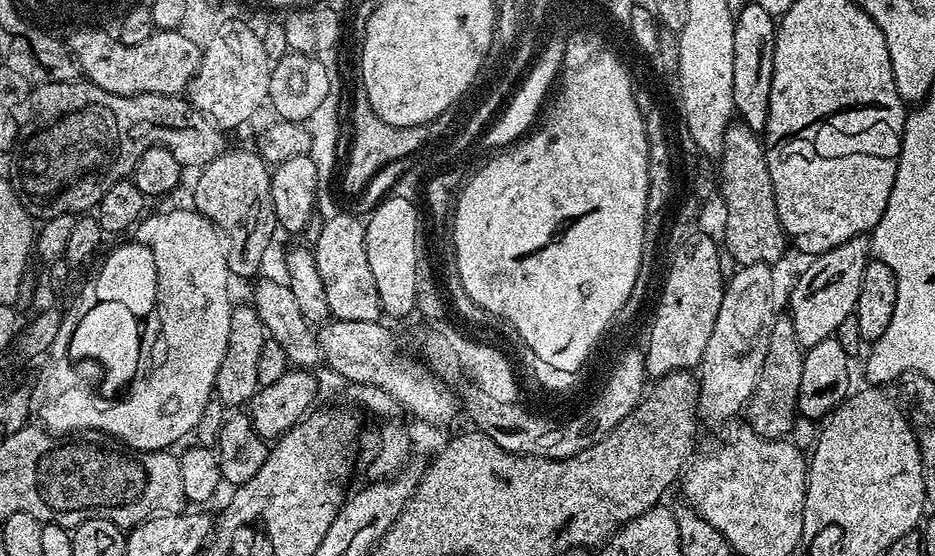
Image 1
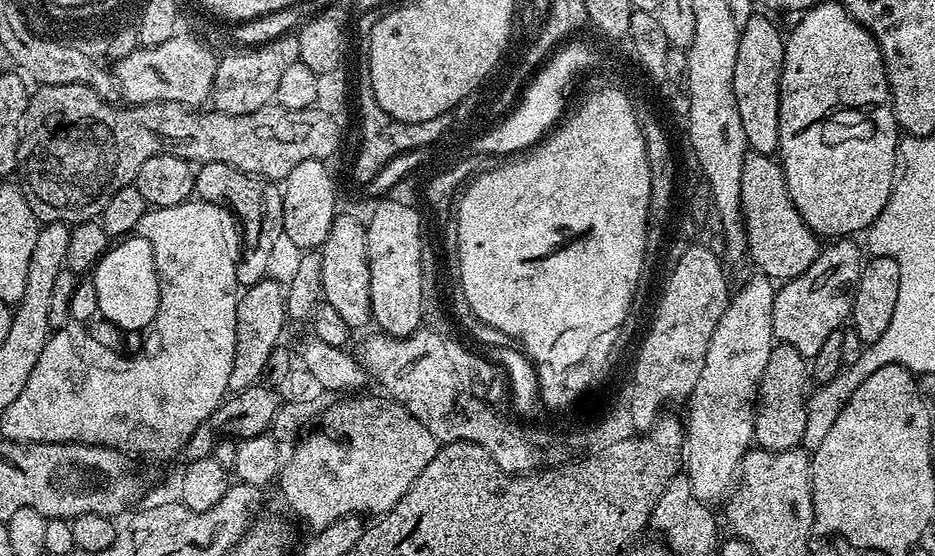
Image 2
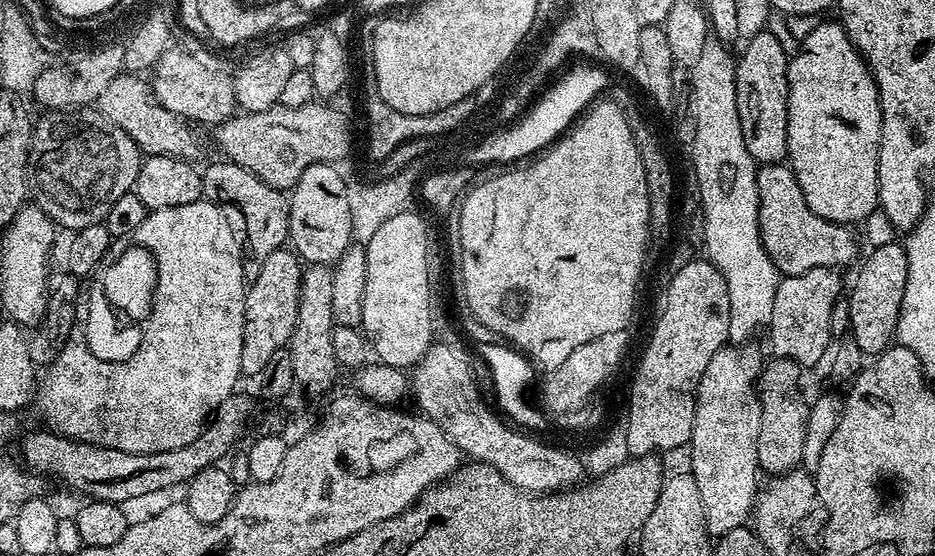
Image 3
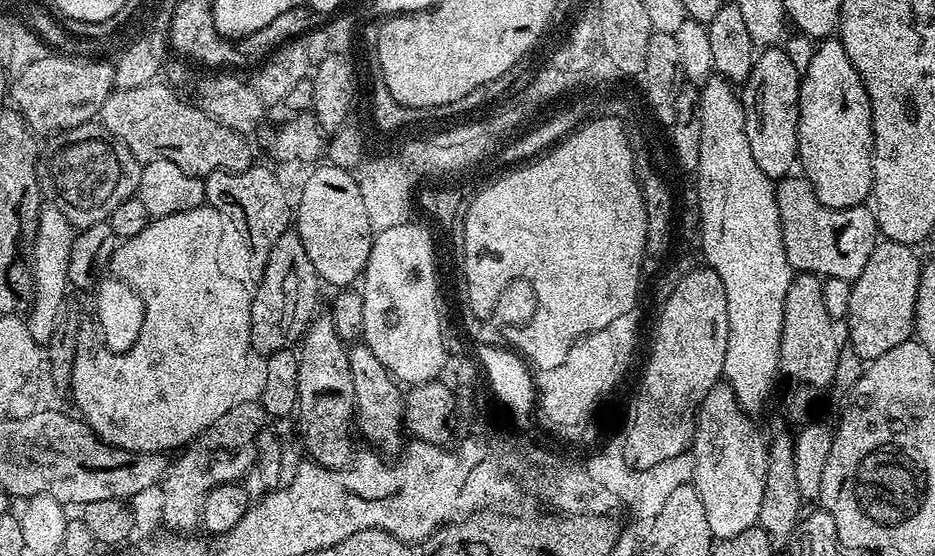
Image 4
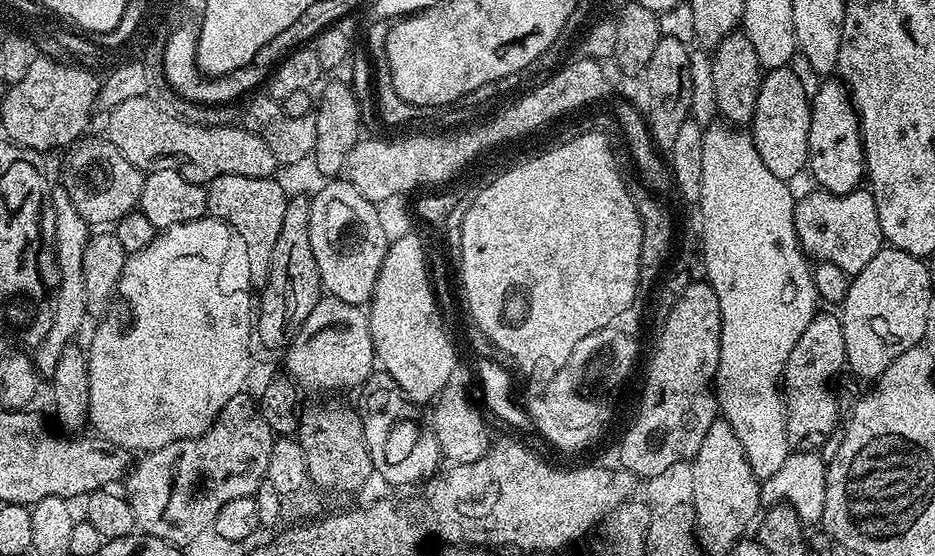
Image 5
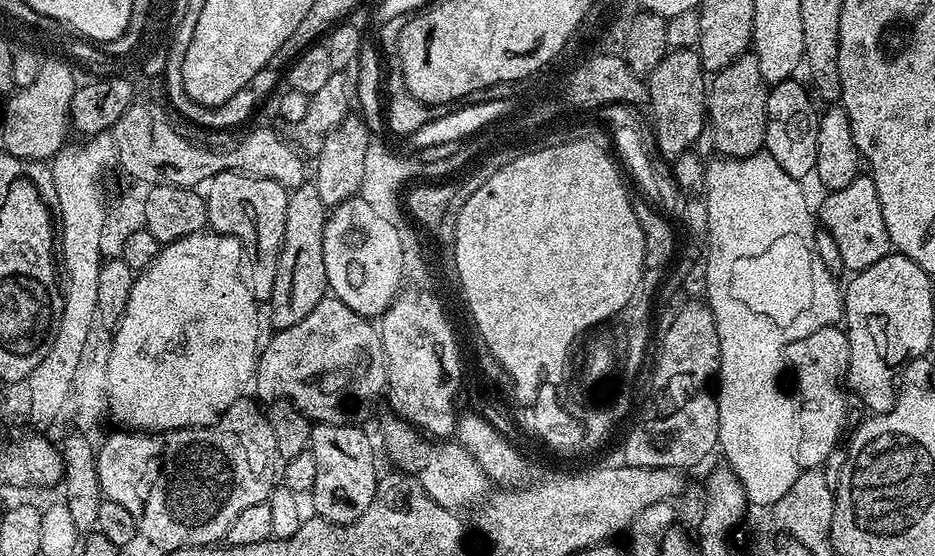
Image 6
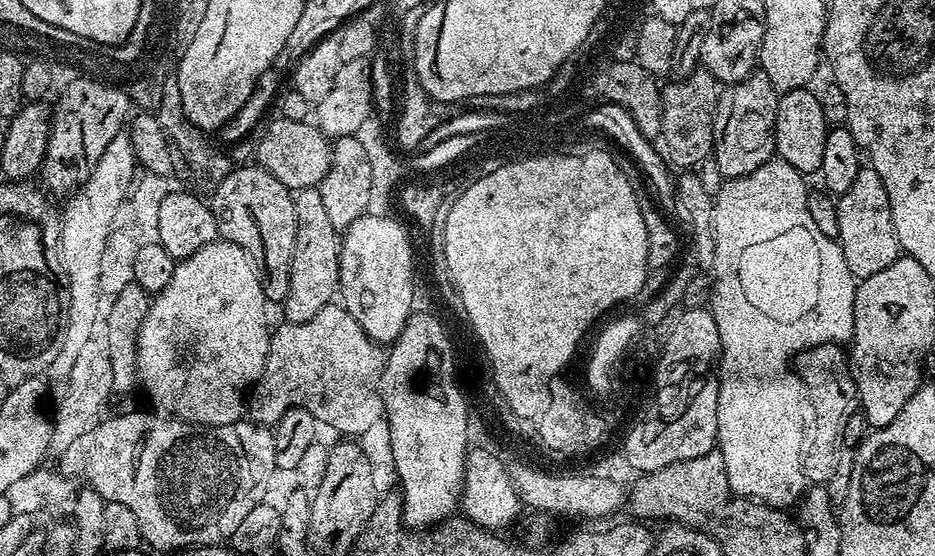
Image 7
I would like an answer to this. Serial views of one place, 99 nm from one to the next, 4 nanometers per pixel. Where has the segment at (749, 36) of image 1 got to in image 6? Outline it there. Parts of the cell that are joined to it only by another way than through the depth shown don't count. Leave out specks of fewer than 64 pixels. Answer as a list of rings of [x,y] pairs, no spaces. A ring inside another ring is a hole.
[[[793,78],[769,87],[764,148],[774,158],[774,162],[778,162],[782,170],[786,170],[786,174],[803,181],[804,176],[811,177],[816,171],[821,113],[816,112],[815,106],[812,105],[813,97],[809,89],[804,89],[798,81],[799,79]]]

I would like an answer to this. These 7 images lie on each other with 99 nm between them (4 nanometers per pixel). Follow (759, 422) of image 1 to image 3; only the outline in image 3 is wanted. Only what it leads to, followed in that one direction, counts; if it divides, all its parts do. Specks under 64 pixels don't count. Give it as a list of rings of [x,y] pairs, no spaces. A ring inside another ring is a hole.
[[[772,358],[761,367],[758,381],[758,395],[760,397],[760,409],[762,410],[762,426],[758,426],[758,462],[760,472],[781,476],[784,472],[791,472],[793,468],[801,467],[802,449],[806,443],[806,422],[808,421],[809,397],[804,397],[800,389],[801,365],[792,360]]]

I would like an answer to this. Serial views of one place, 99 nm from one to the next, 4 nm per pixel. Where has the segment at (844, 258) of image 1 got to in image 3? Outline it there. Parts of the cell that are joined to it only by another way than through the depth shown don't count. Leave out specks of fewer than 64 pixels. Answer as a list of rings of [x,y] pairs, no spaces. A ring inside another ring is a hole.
[[[815,268],[806,270],[806,274],[801,276],[786,276],[781,279],[774,294],[774,310],[766,325],[773,357],[807,366],[816,364],[829,355],[830,345],[834,340],[831,334],[831,311],[834,310],[836,300],[842,296],[840,276],[841,273],[834,268]]]

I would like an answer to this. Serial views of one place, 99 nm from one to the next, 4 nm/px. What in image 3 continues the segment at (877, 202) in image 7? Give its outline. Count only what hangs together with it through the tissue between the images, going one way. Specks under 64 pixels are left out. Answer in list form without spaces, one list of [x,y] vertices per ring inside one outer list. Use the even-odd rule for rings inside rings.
[[[787,163],[759,165],[756,169],[756,181],[762,246],[781,277],[801,276],[806,274],[806,270],[815,268],[844,270],[847,264],[857,263],[861,255],[861,241],[858,236],[856,241],[856,236],[852,233],[855,231],[849,225],[835,224],[814,214],[814,210],[806,206],[806,198],[802,198],[802,190],[798,186],[796,176]]]

